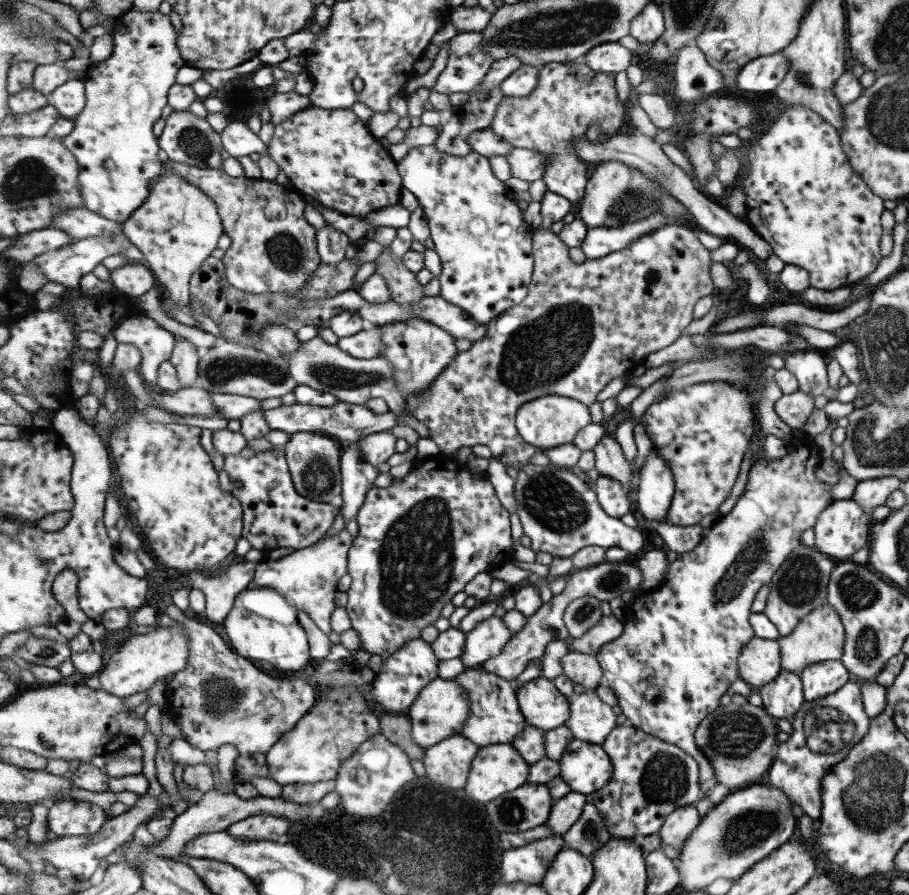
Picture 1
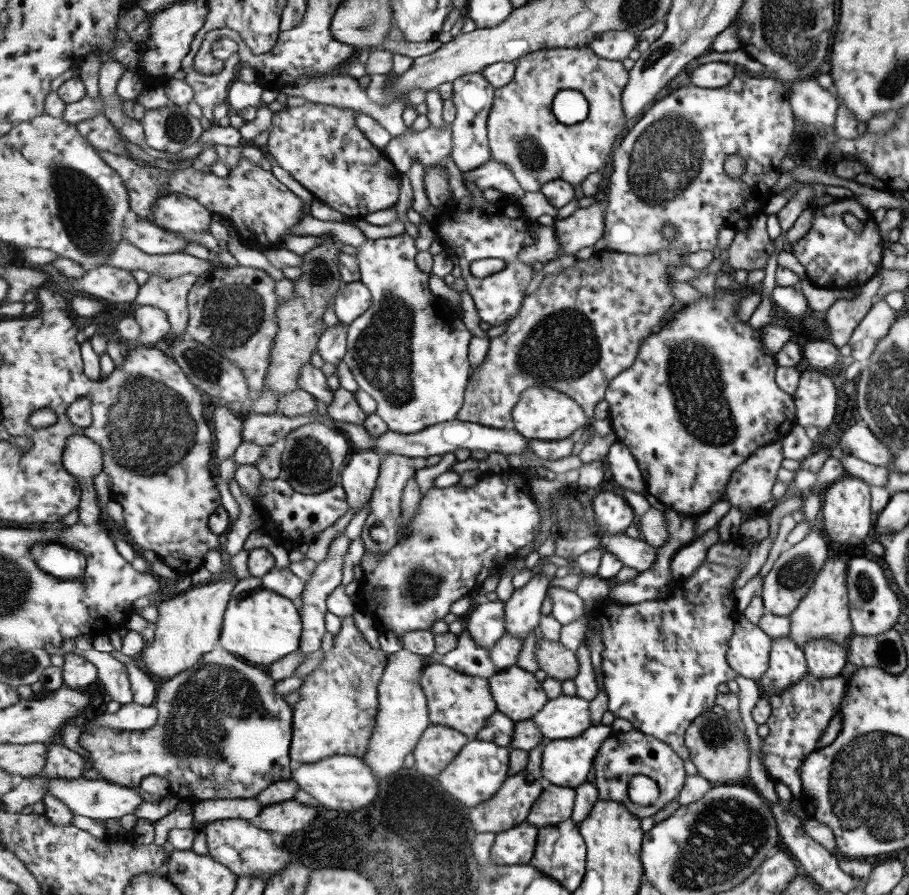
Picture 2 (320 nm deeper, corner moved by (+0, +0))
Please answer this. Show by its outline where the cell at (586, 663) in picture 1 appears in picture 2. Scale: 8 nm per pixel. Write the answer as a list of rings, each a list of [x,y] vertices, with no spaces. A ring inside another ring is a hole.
[[[544,636],[541,637],[535,654],[540,669],[547,677],[566,681],[574,679],[580,673],[583,658],[559,641],[553,642]]]

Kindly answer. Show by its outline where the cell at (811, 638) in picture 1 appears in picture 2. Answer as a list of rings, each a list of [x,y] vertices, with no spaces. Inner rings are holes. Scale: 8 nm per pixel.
[[[841,556],[826,558],[814,578],[814,583],[788,617],[790,631],[787,638],[792,638],[793,644],[799,648],[813,640],[826,640],[839,646],[846,645],[852,633],[852,624],[848,615],[846,560],[841,559]]]

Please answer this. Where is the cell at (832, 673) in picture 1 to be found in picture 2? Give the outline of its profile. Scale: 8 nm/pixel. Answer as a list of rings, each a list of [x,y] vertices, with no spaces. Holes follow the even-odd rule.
[[[826,640],[809,641],[801,647],[807,670],[815,678],[833,678],[846,665],[846,645],[839,646]]]

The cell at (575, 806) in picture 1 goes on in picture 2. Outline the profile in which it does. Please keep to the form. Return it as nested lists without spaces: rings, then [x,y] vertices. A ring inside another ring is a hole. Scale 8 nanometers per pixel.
[[[547,783],[544,793],[533,805],[527,822],[540,829],[552,827],[572,818],[576,805],[576,794],[576,788]]]

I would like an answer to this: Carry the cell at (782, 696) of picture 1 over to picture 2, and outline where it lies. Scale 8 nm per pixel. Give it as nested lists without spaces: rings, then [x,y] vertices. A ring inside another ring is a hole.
[[[792,638],[773,639],[769,653],[769,668],[757,680],[761,697],[778,695],[807,673],[805,657]]]

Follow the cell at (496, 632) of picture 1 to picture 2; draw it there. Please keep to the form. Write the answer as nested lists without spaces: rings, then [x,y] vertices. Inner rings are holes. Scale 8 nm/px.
[[[534,575],[522,588],[516,589],[506,602],[506,631],[525,640],[540,626],[541,606],[548,596],[554,576]]]

